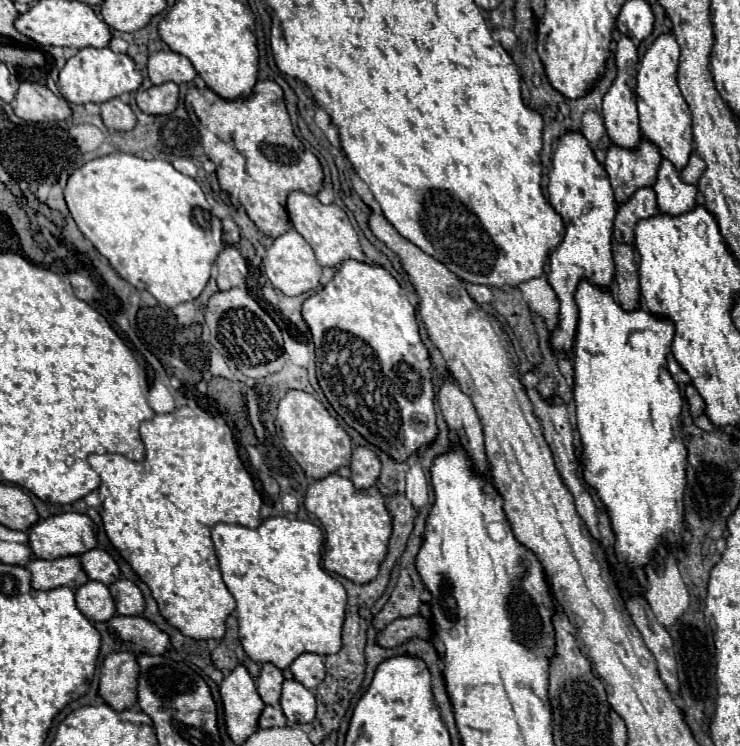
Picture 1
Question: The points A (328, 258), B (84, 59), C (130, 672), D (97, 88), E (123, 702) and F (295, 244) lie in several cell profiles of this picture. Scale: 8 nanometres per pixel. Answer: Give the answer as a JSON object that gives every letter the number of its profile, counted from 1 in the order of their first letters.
{"A":1,"B":2,"C":3,"D":2,"E":3,"F":4}

